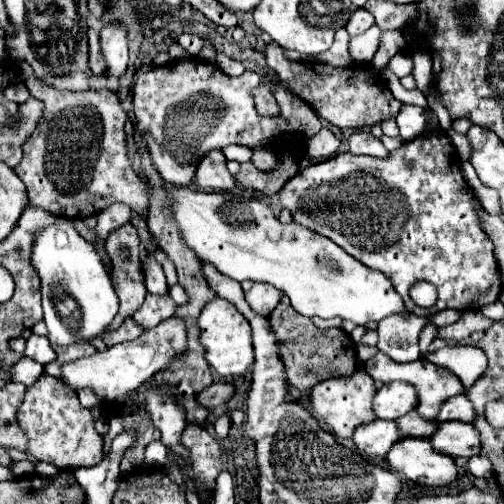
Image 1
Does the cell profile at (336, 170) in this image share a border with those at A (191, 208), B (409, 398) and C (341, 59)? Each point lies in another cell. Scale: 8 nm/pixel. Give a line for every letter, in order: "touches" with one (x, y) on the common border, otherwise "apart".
A: touches (356, 259)
B: apart
C: apart

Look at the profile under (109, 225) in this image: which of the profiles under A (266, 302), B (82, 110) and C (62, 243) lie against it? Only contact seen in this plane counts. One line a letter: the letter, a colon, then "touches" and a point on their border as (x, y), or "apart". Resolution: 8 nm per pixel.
A: apart
B: touches (117, 201)
C: touches (100, 259)

